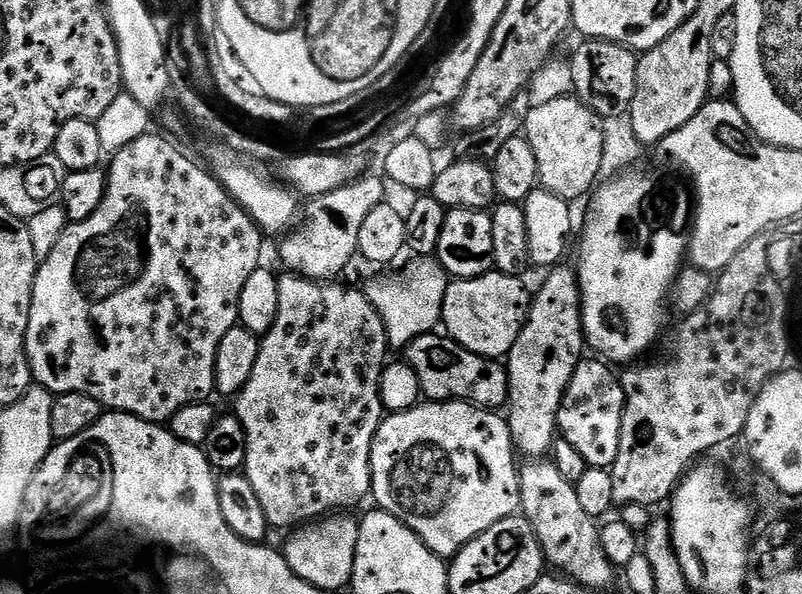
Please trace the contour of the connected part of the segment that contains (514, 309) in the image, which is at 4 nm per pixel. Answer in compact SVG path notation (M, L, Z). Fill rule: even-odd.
M490 271L469 280L453 279L446 290L442 328L451 339L460 343L466 350L479 356L487 356L489 360L500 360L507 357L514 346L518 334L528 317L530 288L523 284L520 276L508 276L504 272Z

